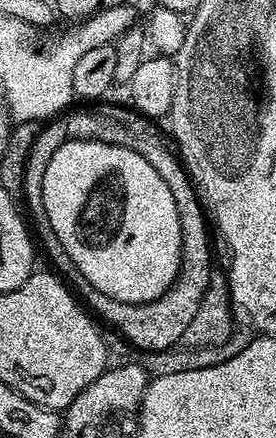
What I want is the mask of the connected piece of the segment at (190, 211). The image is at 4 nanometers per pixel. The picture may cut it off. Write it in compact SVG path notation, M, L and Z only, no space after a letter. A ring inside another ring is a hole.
M72 109L71 122L67 122L69 139L81 138L84 136L94 136L96 139L110 142L112 146L124 146L149 160L153 164L153 169L165 184L169 184L169 192L173 192L173 204L177 204L177 216L183 222L190 218L196 218L205 213L204 203L201 201L199 192L195 188L194 182L191 181L191 175L187 172L187 167L177 157L176 151L170 145L166 146L162 137L157 140L147 138L144 134L135 134L131 130L126 130L124 126L119 126L119 122L111 122L111 118L101 117L101 109L93 110Z

